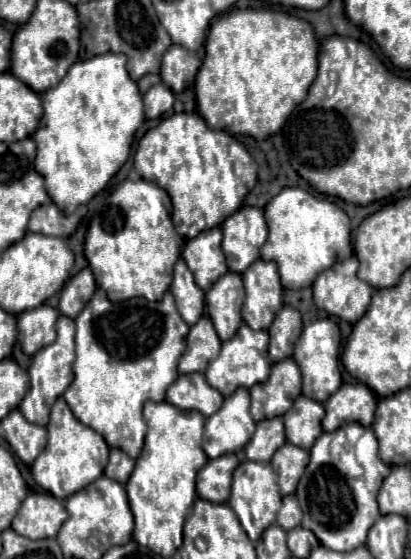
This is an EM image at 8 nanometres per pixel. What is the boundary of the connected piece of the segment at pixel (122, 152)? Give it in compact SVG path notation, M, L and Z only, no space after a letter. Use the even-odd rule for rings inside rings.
M111 52L87 60L77 60L55 88L41 94L43 118L33 134L33 140L37 142L35 170L43 174L47 194L63 214L73 214L79 204L87 204L119 172L119 168L129 158L135 132L145 120L141 92L135 80L131 80L125 64L125 54Z

